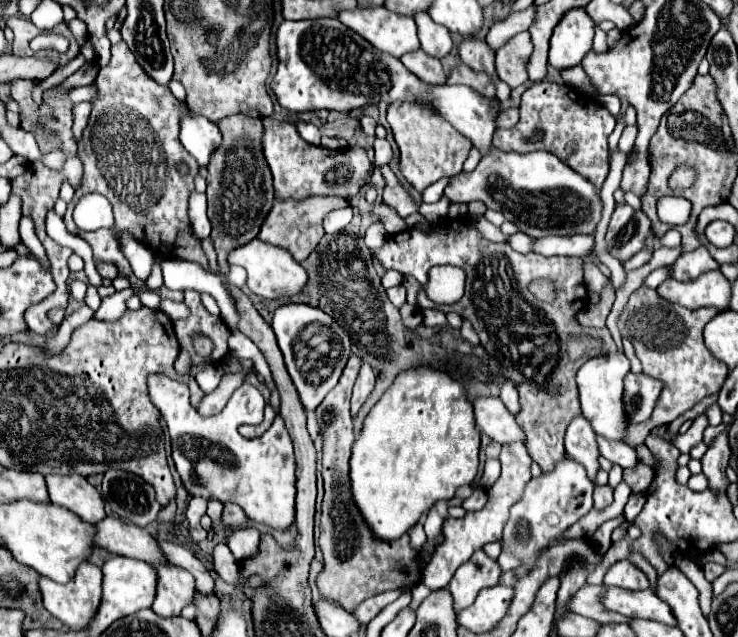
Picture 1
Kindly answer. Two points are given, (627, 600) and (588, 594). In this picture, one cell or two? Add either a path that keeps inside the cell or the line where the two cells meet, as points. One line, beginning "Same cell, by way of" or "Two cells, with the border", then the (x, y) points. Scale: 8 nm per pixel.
Two cells, with the border (603, 587), (604, 593), (600, 596), (600, 602), (605, 606), (605, 609), (620, 613), (630, 619)

